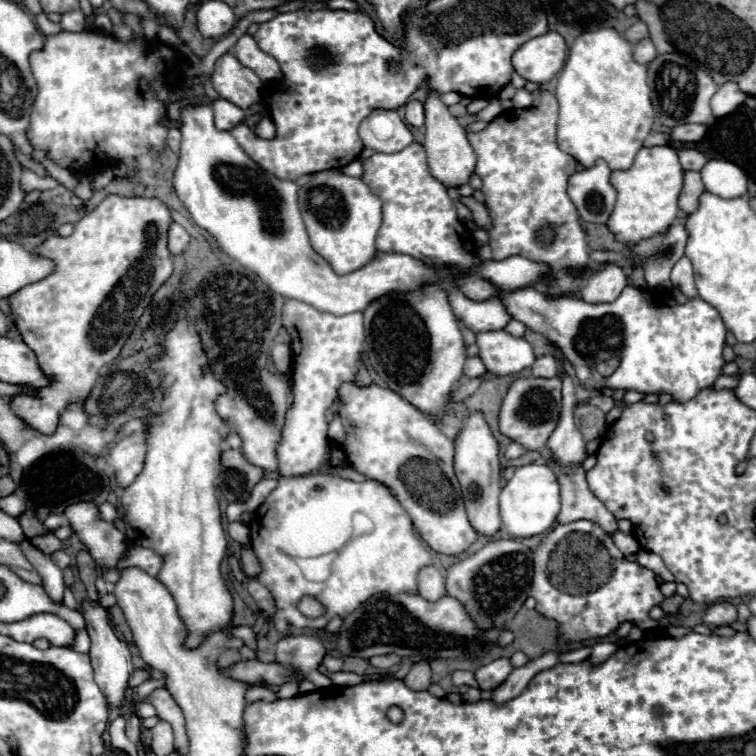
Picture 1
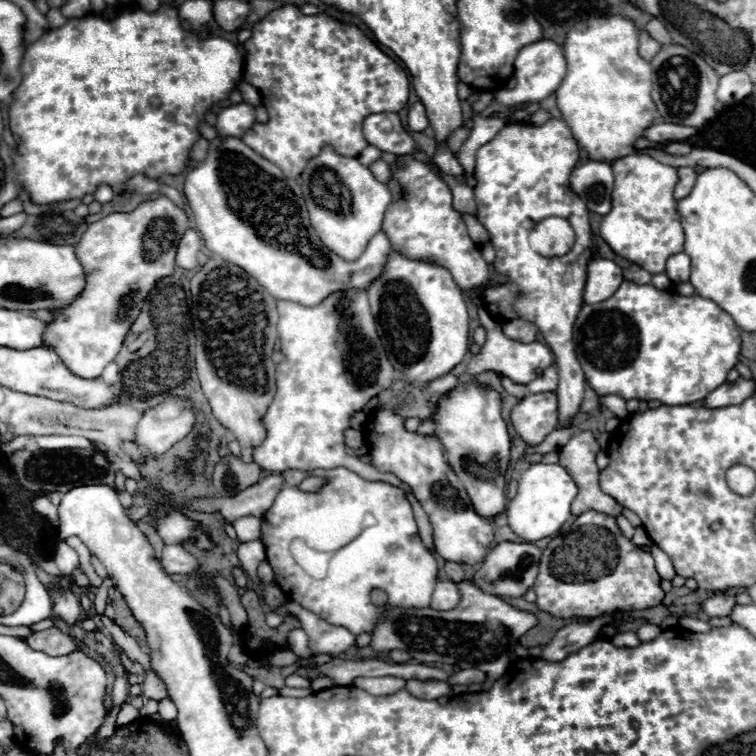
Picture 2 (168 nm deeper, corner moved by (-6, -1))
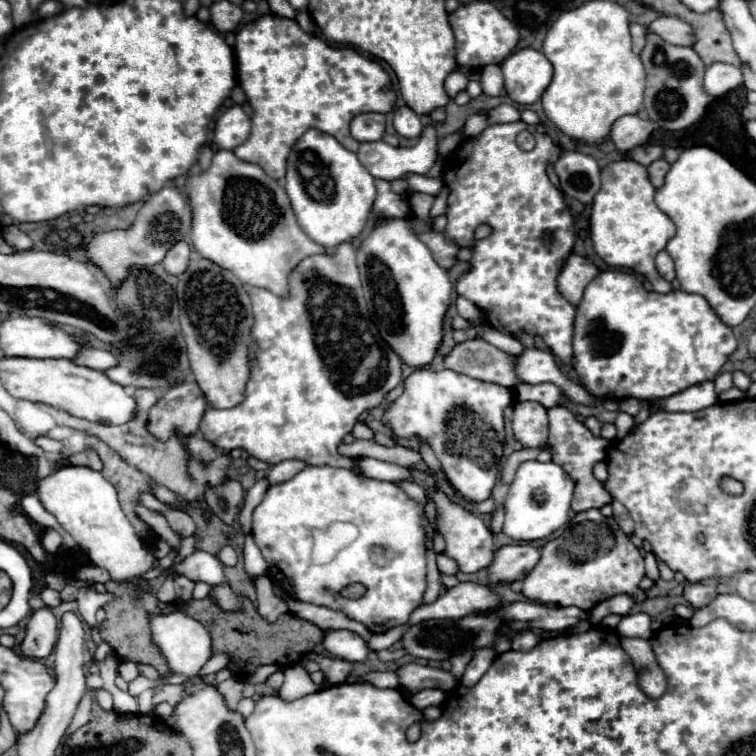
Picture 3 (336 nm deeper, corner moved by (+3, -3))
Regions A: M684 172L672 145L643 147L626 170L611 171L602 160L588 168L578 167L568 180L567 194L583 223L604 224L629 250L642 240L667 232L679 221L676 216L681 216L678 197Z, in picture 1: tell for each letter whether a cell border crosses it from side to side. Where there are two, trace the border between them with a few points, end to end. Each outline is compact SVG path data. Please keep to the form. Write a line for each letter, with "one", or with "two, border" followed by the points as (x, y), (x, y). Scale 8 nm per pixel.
A: two, border (611, 171), (609, 173), (609, 183), (614, 189), (616, 197), (605, 224)

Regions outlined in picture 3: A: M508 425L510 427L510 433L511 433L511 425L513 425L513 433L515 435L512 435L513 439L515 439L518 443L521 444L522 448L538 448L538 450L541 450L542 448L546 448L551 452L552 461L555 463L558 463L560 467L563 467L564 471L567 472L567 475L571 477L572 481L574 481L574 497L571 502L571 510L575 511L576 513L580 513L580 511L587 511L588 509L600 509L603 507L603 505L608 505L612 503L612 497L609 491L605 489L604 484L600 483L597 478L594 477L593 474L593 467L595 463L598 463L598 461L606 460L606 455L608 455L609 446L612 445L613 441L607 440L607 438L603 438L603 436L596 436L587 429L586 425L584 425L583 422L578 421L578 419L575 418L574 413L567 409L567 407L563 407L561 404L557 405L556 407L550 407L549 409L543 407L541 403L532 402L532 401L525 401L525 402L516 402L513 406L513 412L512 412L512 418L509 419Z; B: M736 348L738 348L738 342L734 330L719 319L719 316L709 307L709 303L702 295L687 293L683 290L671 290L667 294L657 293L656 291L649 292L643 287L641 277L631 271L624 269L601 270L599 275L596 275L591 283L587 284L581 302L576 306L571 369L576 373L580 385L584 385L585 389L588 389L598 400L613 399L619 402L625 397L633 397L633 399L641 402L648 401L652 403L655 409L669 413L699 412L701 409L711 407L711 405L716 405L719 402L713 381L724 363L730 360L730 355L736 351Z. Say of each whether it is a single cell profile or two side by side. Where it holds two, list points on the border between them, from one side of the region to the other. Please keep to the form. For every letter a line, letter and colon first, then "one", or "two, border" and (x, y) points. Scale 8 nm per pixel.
A: two, border (548, 409), (546, 411), (548, 435), (545, 443), (547, 446)
B: two, border (712, 381), (706, 380), (695, 383), (675, 394), (663, 397), (652, 403)

